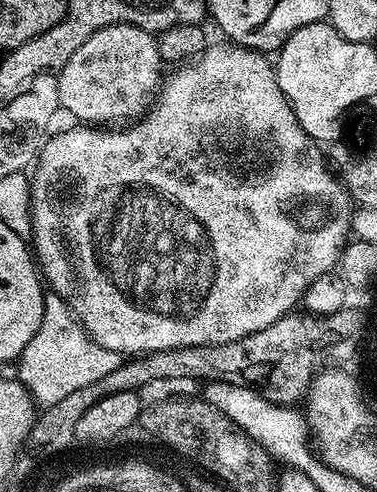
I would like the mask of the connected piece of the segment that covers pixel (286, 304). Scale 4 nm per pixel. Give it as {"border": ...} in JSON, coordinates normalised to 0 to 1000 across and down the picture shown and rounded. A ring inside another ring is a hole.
{"border":[[[586,81],[578,93],[546,91],[536,110],[462,140],[469,144],[440,167],[435,161],[424,169],[401,213],[334,272],[308,272],[284,264],[294,260],[260,260],[247,252],[194,252],[204,256],[146,274],[106,299],[93,321],[101,346],[90,354],[85,348],[77,372],[82,492],[111,535],[135,530],[141,516],[162,516],[170,508],[183,514],[172,557],[143,569],[138,587],[172,608],[228,679],[273,707],[308,711],[324,724],[371,724],[467,703],[549,703],[634,691],[666,675],[687,675],[687,667],[729,659],[729,650],[769,636],[785,624],[777,620],[806,608],[809,589],[902,535],[905,514],[931,484],[942,429],[936,398],[912,368],[873,348],[851,315],[854,299],[833,289],[804,252],[793,252],[777,213],[761,203],[751,179],[740,179],[727,128],[703,118],[711,116],[690,102],[666,102],[605,81]]]}

